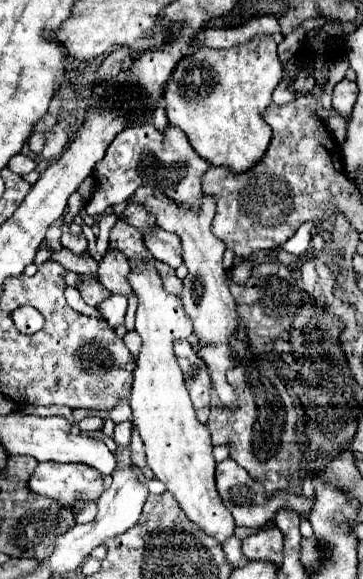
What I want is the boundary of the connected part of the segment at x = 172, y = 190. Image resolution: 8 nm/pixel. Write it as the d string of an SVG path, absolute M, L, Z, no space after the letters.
M151 122L139 124L139 128L125 128L109 144L105 158L95 164L95 192L85 210L89 216L103 214L109 210L109 206L129 200L133 186L151 186L159 188L163 194L167 194L167 198L175 200L175 204L187 206L191 212L199 212L203 198L201 176L207 168L207 160L197 156L187 136L183 136L179 128L169 126L165 132L159 132Z

